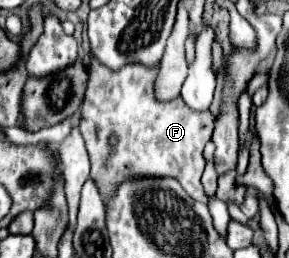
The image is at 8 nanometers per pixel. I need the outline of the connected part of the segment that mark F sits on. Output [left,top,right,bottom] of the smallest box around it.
[80,57,214,203]

